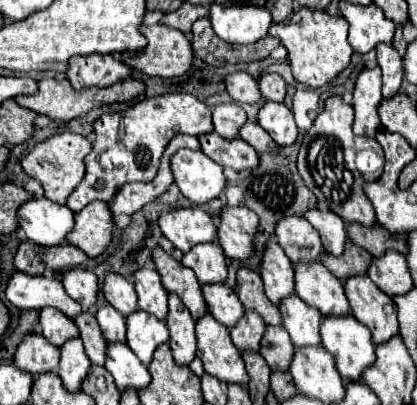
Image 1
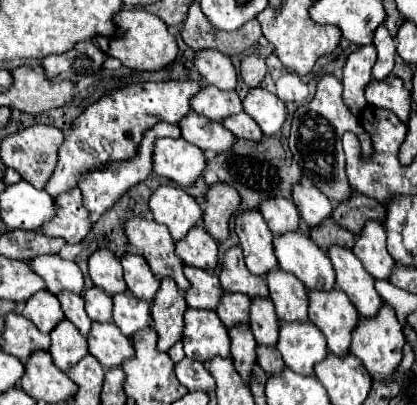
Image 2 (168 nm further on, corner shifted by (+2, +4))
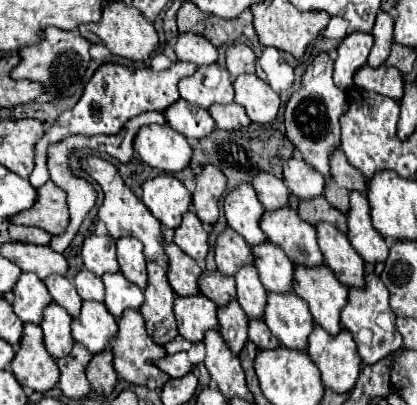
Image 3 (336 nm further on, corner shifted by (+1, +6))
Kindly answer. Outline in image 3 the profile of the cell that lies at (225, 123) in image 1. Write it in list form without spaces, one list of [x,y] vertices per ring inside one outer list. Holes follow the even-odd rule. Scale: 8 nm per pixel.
[[[219,64],[199,66],[193,76],[179,82],[179,94],[201,108],[209,108],[211,104],[229,104],[233,102],[233,80]]]

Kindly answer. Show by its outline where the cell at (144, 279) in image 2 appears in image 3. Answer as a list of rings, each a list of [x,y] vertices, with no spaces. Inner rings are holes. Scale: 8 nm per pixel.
[[[125,236],[125,238],[117,238],[115,246],[117,246],[117,262],[123,276],[129,278],[139,288],[145,288],[147,272],[145,272],[143,244],[133,236]]]

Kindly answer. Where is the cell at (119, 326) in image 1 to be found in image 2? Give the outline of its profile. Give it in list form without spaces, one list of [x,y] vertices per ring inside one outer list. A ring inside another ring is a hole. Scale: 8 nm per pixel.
[[[98,288],[86,290],[82,296],[86,300],[86,312],[94,322],[112,322],[112,296]]]

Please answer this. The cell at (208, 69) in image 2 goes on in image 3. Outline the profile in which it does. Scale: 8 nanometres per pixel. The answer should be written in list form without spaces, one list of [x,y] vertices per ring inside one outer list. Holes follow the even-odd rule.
[[[193,32],[177,34],[177,42],[175,42],[173,50],[179,60],[193,62],[195,66],[217,62],[217,48],[213,44],[209,44],[209,40],[205,40],[199,34],[193,34]]]

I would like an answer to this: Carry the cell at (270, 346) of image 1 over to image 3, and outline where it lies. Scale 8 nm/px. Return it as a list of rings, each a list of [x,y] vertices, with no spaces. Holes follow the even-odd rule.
[[[241,266],[233,278],[237,284],[237,302],[241,304],[245,314],[249,318],[263,318],[267,292],[265,288],[261,288],[257,270],[253,266]]]

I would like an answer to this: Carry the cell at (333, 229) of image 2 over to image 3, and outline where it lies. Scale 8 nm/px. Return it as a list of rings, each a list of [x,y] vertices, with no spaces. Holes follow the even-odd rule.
[[[325,196],[313,198],[313,200],[299,200],[299,208],[297,208],[299,216],[303,220],[307,220],[309,224],[317,224],[321,220],[329,220],[331,224],[335,224],[341,232],[347,232],[347,218],[341,210],[333,208]]]

